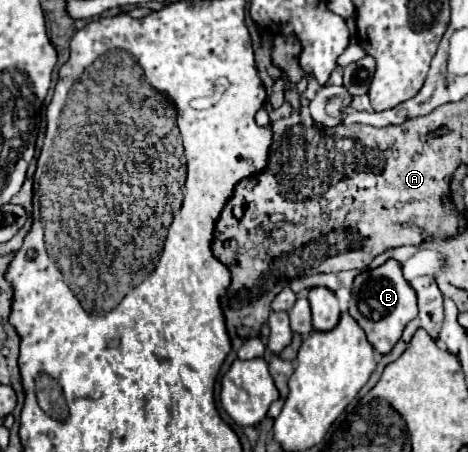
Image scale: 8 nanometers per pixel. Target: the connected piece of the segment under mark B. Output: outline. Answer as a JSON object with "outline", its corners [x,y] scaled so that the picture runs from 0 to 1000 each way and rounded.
{"outline":[[[825,575],[803,597],[778,597],[756,619],[752,637],[752,677],[744,677],[748,699],[769,717],[769,726],[782,735],[786,757],[795,770],[812,783],[833,783],[842,761],[855,752],[863,721],[889,704],[893,677],[889,677],[889,646],[880,633],[863,619],[859,593],[846,575]]]}

